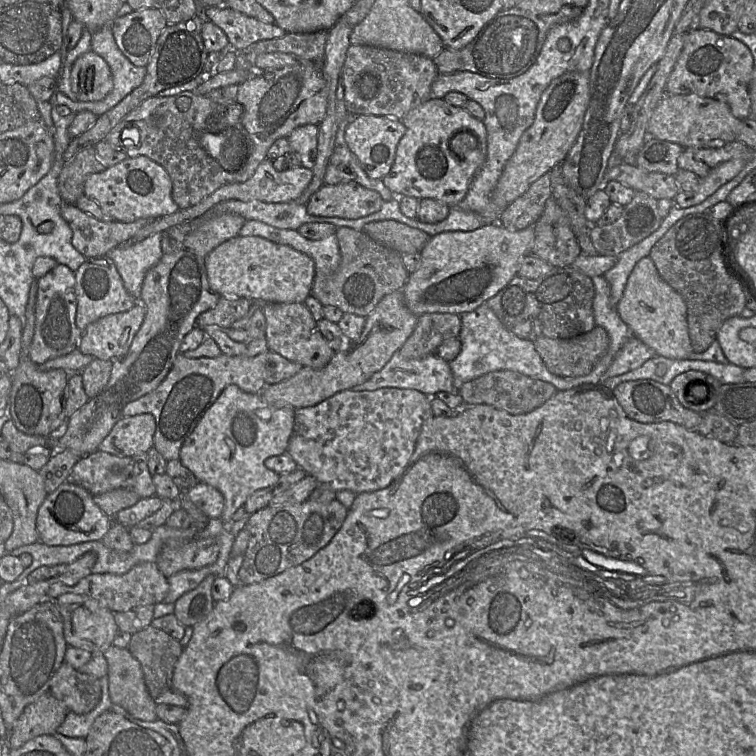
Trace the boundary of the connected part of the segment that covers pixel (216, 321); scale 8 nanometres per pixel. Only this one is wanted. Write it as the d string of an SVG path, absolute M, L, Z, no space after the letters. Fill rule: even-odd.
M221 297L214 308L198 316L196 326L202 329L230 328L235 321L241 319L249 311L252 303L244 297Z

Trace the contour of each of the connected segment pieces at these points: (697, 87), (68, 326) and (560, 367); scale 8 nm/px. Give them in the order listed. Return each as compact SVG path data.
M694 26L684 35L682 52L669 75L666 95L696 94L726 103L734 117L751 117L748 85L754 71L750 49L739 40Z
M57 264L50 272L37 279L35 332L28 349L29 358L37 365L67 355L79 348L82 332L76 325L75 282L75 272L63 264Z
M595 326L590 332L570 339L541 337L533 341L547 369L554 375L574 378L588 375L607 353L607 331Z

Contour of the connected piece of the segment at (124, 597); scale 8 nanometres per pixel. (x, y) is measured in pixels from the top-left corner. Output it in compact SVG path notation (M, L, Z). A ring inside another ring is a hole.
M143 562L135 565L124 574L91 572L73 585L52 584L47 597L56 600L65 593L85 594L96 599L112 612L119 612L128 611L136 606L160 603L165 599L168 591L168 578L159 570L156 562Z

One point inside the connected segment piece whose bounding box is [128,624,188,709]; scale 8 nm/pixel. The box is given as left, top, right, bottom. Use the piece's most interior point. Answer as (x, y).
(158, 652)

